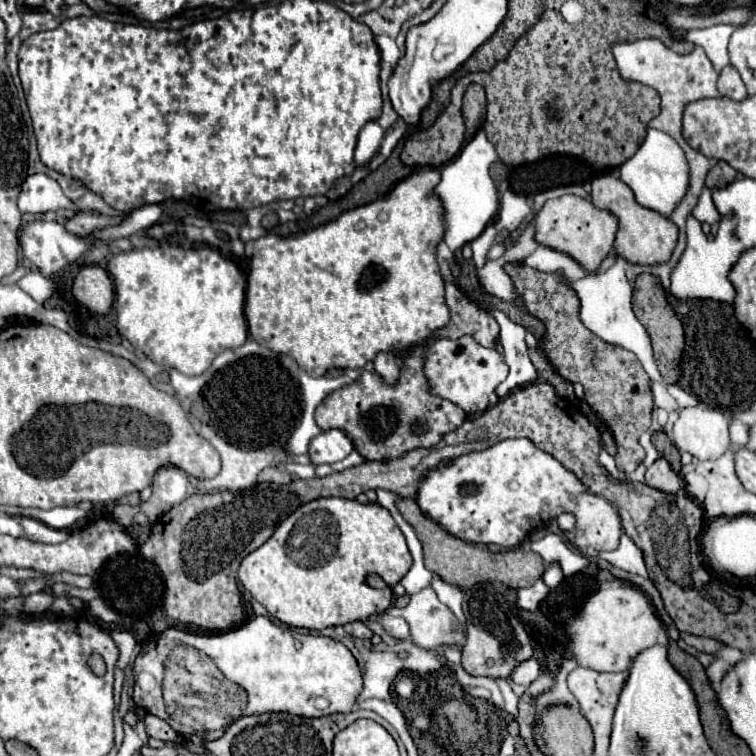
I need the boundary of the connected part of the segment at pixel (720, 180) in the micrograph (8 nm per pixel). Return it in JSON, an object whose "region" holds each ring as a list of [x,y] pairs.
{"region":[[[718,162],[706,176],[706,188],[710,188],[710,190],[724,188],[730,182],[734,182],[736,176],[738,176],[738,172],[732,166],[728,166],[726,162]]]}

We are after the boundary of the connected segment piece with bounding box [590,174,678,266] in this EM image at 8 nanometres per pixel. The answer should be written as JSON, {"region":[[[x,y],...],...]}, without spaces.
{"region":[[[610,174],[600,176],[592,182],[590,196],[592,196],[592,204],[596,208],[612,212],[620,222],[616,242],[614,242],[614,250],[618,252],[618,256],[622,256],[624,260],[628,260],[632,264],[642,264],[642,266],[664,264],[670,260],[670,252],[674,250],[676,240],[678,240],[678,228],[670,218],[662,216],[656,210],[640,206],[636,202],[632,190],[620,178],[614,178]]]}

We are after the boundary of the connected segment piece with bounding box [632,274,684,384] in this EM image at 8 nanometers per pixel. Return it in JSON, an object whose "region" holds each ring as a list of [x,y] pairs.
{"region":[[[640,274],[636,278],[632,304],[634,304],[636,318],[644,324],[646,332],[652,338],[654,358],[658,362],[658,370],[660,370],[664,382],[676,384],[678,376],[680,376],[680,358],[682,358],[682,350],[684,350],[684,330],[682,330],[682,322],[678,320],[678,316],[674,314],[674,310],[670,308],[668,300],[666,300],[666,294],[664,294],[660,280],[652,274]]]}

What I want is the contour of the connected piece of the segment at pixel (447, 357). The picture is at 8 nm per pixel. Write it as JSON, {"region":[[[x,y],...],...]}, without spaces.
{"region":[[[464,336],[460,340],[436,340],[426,348],[424,374],[432,392],[460,406],[466,414],[480,414],[490,406],[490,396],[496,386],[508,376],[508,366],[496,348],[482,348],[472,338]]]}

